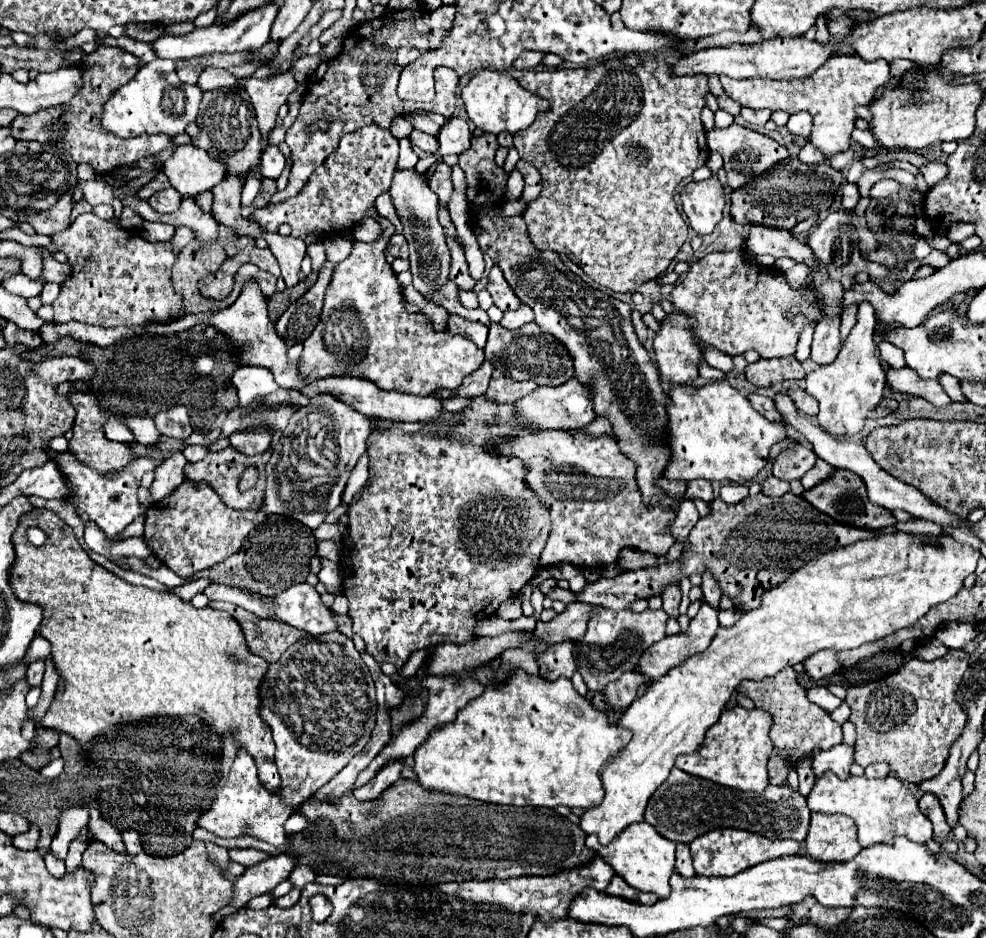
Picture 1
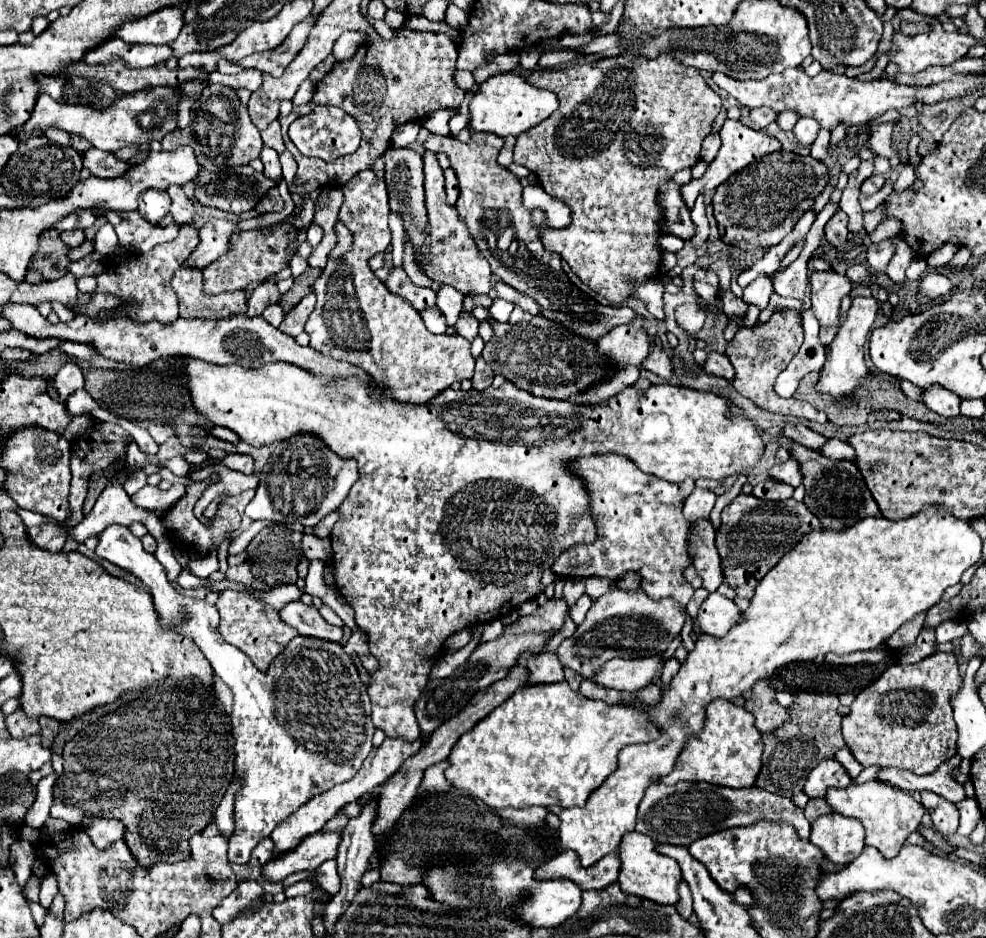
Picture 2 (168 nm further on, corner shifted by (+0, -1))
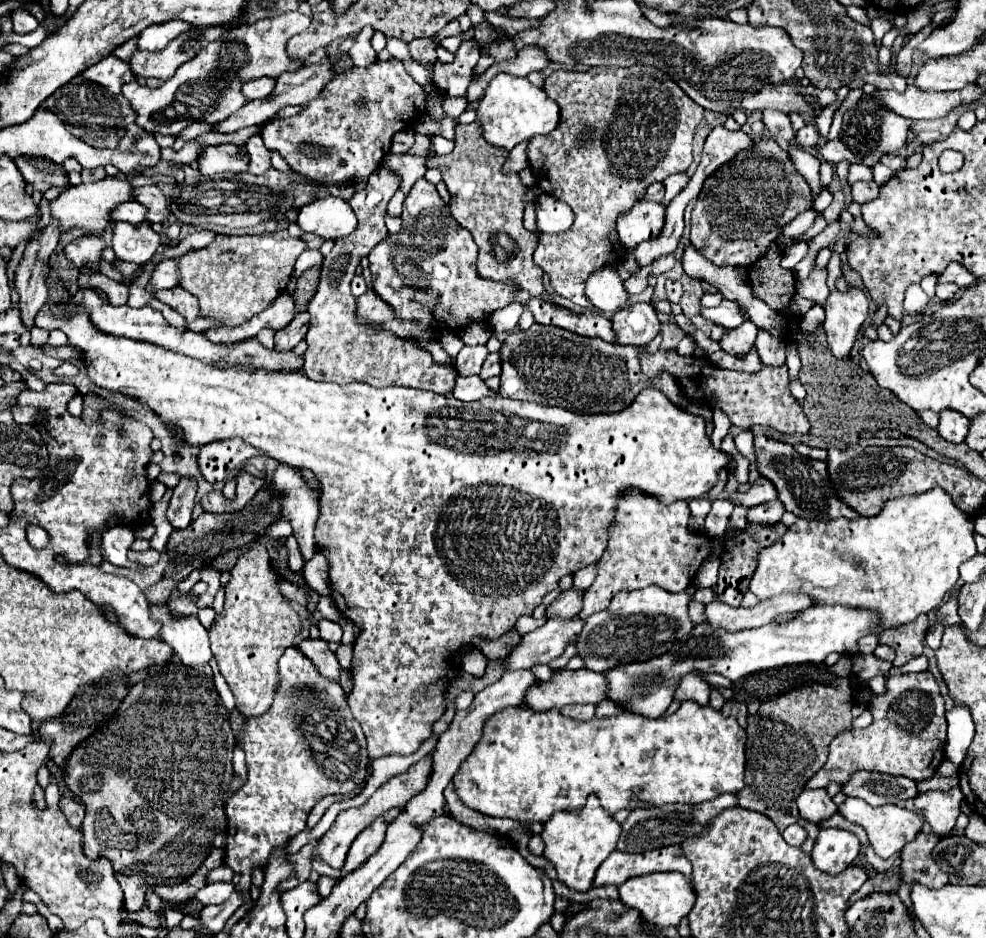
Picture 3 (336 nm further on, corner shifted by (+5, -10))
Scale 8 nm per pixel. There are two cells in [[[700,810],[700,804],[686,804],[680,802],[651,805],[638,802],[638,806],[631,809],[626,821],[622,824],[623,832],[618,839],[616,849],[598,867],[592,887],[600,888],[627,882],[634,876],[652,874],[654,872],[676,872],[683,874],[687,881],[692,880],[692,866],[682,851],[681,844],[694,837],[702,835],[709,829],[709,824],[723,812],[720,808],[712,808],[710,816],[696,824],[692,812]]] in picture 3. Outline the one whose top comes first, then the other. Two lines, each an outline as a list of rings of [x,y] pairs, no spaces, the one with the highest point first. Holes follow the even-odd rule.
[[[643,801],[638,802],[638,806],[631,809],[622,824],[623,832],[618,839],[616,849],[622,852],[641,853],[667,846],[681,846],[682,842],[702,835],[702,832],[709,829],[709,824],[714,821],[714,818],[723,812],[720,808],[712,808],[710,816],[700,824],[696,824],[696,820],[692,818],[692,812],[696,810],[700,810],[700,804],[674,802],[656,806]]]
[[[667,846],[641,853],[615,849],[598,867],[592,887],[618,887],[631,877],[654,872],[676,872],[683,874],[687,881],[692,880],[691,862],[686,858],[681,846]]]

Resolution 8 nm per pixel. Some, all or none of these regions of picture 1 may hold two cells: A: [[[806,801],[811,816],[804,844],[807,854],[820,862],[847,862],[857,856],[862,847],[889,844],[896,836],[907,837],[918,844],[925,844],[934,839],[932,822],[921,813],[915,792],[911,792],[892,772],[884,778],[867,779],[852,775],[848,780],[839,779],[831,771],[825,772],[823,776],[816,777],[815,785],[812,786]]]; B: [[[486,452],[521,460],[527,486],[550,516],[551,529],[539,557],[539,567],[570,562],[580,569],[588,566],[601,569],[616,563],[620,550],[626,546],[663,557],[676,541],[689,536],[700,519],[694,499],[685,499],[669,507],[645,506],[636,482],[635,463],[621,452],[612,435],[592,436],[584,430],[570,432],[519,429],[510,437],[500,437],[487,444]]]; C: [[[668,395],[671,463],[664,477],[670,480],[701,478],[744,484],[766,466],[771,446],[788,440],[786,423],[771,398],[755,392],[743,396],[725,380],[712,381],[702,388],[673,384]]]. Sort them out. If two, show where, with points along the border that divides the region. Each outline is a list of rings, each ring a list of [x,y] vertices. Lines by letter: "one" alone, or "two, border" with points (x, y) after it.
A: two, border (811, 813), (843, 813), (847, 815), (856, 826), (857, 840), (862, 846)
B: two, border (678, 503), (674, 515), (667, 524), (667, 532), (676, 540)
C: two, border (748, 397), (747, 399), (750, 404), (767, 418), (781, 421)

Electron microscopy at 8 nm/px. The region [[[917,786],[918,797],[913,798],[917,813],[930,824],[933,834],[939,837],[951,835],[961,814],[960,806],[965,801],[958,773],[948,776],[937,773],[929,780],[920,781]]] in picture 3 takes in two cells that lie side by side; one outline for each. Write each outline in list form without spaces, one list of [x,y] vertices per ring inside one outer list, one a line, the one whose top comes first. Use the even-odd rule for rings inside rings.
[[[958,773],[951,774],[948,776],[935,774],[933,778],[929,780],[922,780],[917,783],[919,793],[929,792],[930,790],[945,791],[959,787],[959,776]]]
[[[954,787],[948,792],[930,790],[918,793],[918,797],[913,799],[917,813],[930,824],[933,834],[939,837],[951,835],[956,819],[961,814],[960,806],[965,801],[960,787]]]

